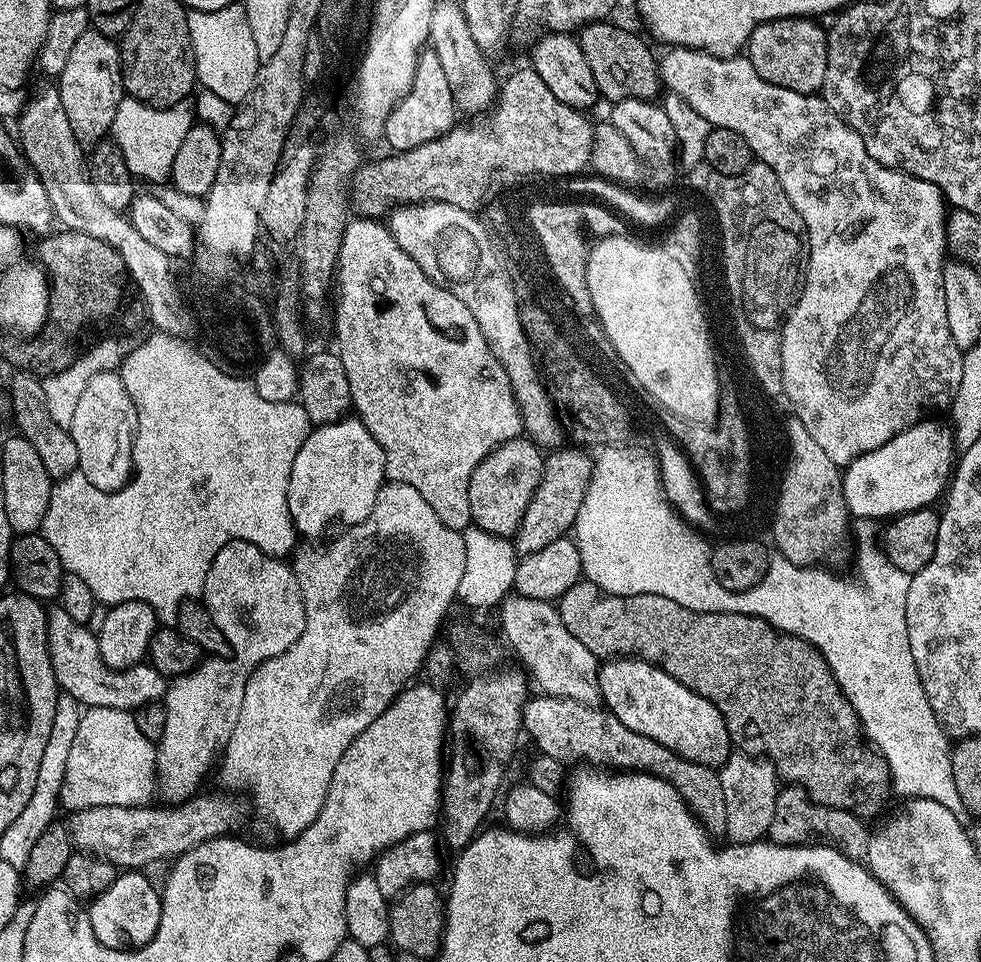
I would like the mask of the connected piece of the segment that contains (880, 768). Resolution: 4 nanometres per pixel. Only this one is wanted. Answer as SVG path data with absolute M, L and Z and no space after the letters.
M586 578L576 581L564 593L561 593L557 612L562 618L563 625L574 638L586 646L586 650L593 652L596 657L604 658L632 658L636 657L645 660L647 664L653 664L655 668L661 668L670 678L682 682L694 694L709 700L715 708L720 711L722 718L728 727L728 733L733 745L747 756L763 758L775 769L777 777L785 785L795 786L804 789L813 801L825 806L841 808L847 812L854 813L861 818L876 816L884 808L884 803L888 800L888 792L893 791L892 771L888 768L888 763L879 751L866 739L862 731L862 723L858 713L851 701L848 700L830 666L824 660L824 655L819 649L813 647L808 641L801 639L795 634L789 634L783 630L777 630L769 621L759 614L751 616L748 610L739 612L695 612L686 610L686 606L678 606L678 602L670 602L670 598L662 598L662 594L634 594L633 596L610 596L604 593L596 584L591 584Z

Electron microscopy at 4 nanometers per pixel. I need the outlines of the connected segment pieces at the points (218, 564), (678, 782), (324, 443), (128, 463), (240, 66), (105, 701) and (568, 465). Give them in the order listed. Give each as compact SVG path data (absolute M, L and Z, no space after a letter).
M231 540L226 546L222 546L222 550L218 550L206 574L202 603L214 618L218 630L222 630L231 655L236 655L237 665L255 666L279 652L284 652L304 629L304 600L300 597L298 580L284 563L283 559L250 550L244 540Z
M536 694L524 705L522 728L527 735L528 732L532 735L533 742L549 760L567 762L588 759L596 764L605 764L608 770L661 776L678 792L685 807L709 837L725 835L726 802L722 798L719 771L674 754L674 750L662 746L662 742L654 742L654 738L634 734L634 730L622 726L622 722L618 722L618 718L603 707L574 702L561 696Z
M359 418L322 424L309 431L302 450L298 450L298 458L294 458L288 508L295 525L308 532L320 529L331 520L353 524L368 516L385 482L382 448Z
M119 371L96 372L94 378L86 382L86 390L82 390L78 406L74 409L70 431L74 438L74 446L78 446L78 471L84 475L86 482L90 482L90 486L98 486L98 490L103 492L116 492L132 479L132 442L136 435L136 411L130 394L126 394L126 386Z
M229 2L224 7L189 11L188 29L192 57L196 63L196 79L201 87L230 105L243 103L262 63L258 58L258 46L254 46L254 34L250 30L243 3Z
M49 625L46 630L48 657L56 675L59 689L72 695L81 706L114 707L132 712L143 704L163 701L166 691L166 676L146 662L139 662L124 671L105 667L94 650L89 651L88 660L82 660L79 650L72 644L67 634L58 626Z
M553 451L544 461L540 483L533 492L514 533L514 551L517 557L523 558L531 552L542 550L542 546L550 546L550 542L561 539L567 533L564 531L567 528L569 531L576 523L594 460L591 455L587 456L584 452L564 451Z

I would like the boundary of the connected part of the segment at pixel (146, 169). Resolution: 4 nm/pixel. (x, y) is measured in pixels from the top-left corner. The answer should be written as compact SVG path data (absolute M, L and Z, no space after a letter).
M125 98L120 101L114 125L114 144L120 149L124 167L129 173L144 180L164 182L172 175L174 154L182 146L182 138L188 133L190 120L184 117L180 106L153 106L139 98Z

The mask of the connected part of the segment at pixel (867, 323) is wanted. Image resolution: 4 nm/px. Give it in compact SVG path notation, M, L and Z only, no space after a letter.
M677 48L668 52L659 61L660 78L665 89L668 88L676 96L689 96L690 104L707 118L712 126L734 130L734 134L742 134L750 146L753 157L759 163L770 166L774 174L778 174L778 182L782 182L782 190L794 202L794 210L804 223L806 233L806 267L802 272L802 287L795 297L790 311L785 315L780 333L780 369L782 370L783 395L788 396L792 403L795 419L810 430L810 438L826 450L826 458L837 466L847 466L857 460L864 452L878 450L890 438L902 434L902 430L912 428L921 420L931 417L932 412L939 408L947 409L956 397L958 382L962 382L962 366L964 352L954 346L954 334L950 334L950 325L946 322L946 294L944 293L944 266L946 263L946 211L945 201L936 200L937 193L926 191L923 180L915 180L899 168L887 168L879 164L866 150L860 135L845 124L844 119L823 98L807 92L786 90L782 86L774 86L766 82L754 70L754 66L743 55L711 56L708 52L698 52L688 48Z

